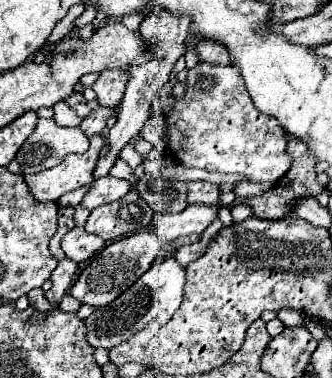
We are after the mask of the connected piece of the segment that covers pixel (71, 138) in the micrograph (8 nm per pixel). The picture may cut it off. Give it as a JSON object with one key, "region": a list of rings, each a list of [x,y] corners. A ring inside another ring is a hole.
{"region":[[[38,120],[36,130],[22,144],[16,162],[24,174],[38,174],[54,168],[72,152],[86,152],[88,138],[80,128],[62,128],[54,120]]]}

